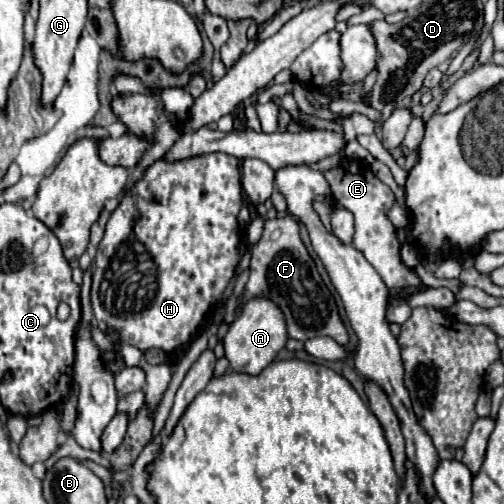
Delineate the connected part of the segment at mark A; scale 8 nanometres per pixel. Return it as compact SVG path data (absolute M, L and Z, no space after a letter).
M254 296L242 306L240 316L234 320L228 334L224 336L224 350L232 370L246 374L260 374L284 348L286 340L288 334L286 334L284 316L280 316L280 308L276 308L276 304L272 304L272 300L264 296Z

